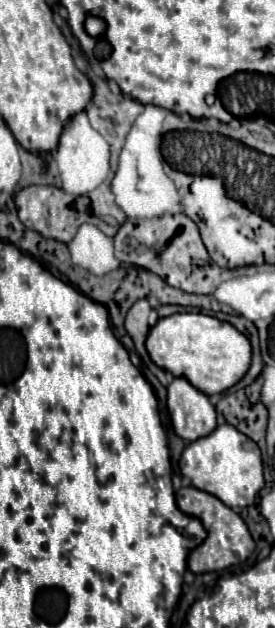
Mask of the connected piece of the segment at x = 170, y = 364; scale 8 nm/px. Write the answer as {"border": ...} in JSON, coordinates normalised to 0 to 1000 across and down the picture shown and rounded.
{"border":[[[640,498],[582,508],[538,530],[531,556],[545,572],[633,600],[684,604],[749,629],[844,616],[909,584],[909,543],[836,514],[742,498]]]}

